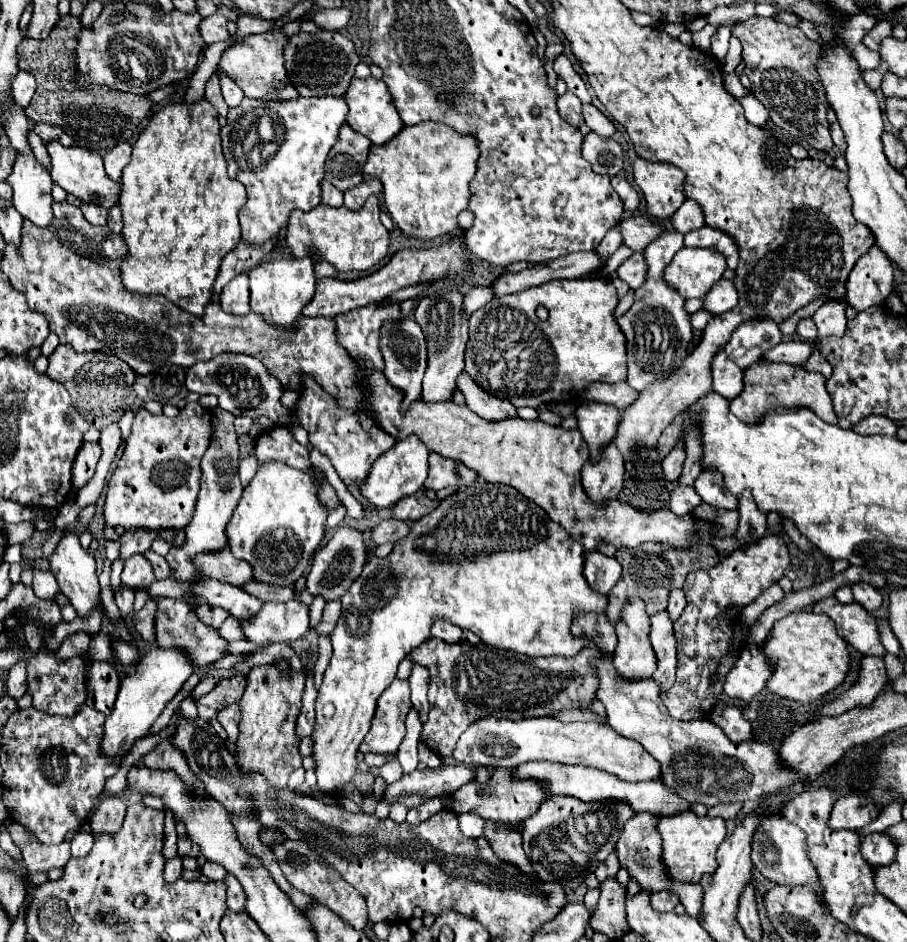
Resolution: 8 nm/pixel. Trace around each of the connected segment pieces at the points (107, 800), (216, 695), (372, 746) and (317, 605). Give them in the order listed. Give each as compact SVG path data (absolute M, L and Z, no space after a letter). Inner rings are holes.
M108 795L102 799L102 803L96 807L96 811L90 817L92 833L116 833L124 821L126 805L120 797Z
M242 675L232 677L232 679L222 679L210 693L200 697L196 703L202 703L206 707L212 707L212 709L220 711L226 705L232 705L232 703L236 703L242 697L244 683L246 683L246 679Z
M394 679L378 697L372 727L364 737L362 753L396 753L400 747L400 717L410 711L408 681Z
M316 597L316 601L310 605L310 630L313 630L318 623L320 623L320 619L322 619L322 609L324 609L324 605L326 605L326 601L320 597Z

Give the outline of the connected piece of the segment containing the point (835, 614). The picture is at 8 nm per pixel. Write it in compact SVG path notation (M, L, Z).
M826 597L824 601L818 601L812 607L814 613L826 613L842 639L846 639L854 649L858 649L862 655L876 655L884 657L886 649L880 641L880 629L878 629L878 617L866 613L862 605L850 603L844 605L836 597Z

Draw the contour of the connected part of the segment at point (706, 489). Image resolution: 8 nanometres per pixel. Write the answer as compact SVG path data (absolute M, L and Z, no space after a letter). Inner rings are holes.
M714 469L702 471L698 475L698 479L694 481L694 489L698 491L698 495L702 497L704 503L708 503L716 509L730 509L730 511L738 509L738 499L724 489L722 475Z

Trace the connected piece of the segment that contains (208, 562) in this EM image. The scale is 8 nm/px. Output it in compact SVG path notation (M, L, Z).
M226 549L222 553L202 553L202 557L194 561L194 565L202 569L202 575L236 587L244 585L246 581L252 581L252 567L246 561L232 557L232 553Z

